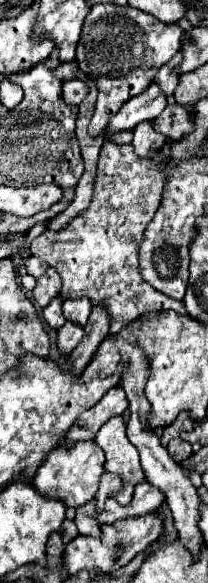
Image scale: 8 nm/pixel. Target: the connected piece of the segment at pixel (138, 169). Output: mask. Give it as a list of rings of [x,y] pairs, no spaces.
[[[107,141],[107,143],[103,145],[103,149],[101,149],[101,155],[99,155],[99,167],[97,167],[95,193],[93,193],[91,207],[89,207],[85,213],[81,213],[79,217],[75,217],[75,219],[67,225],[67,229],[57,231],[57,233],[55,233],[55,231],[43,231],[43,233],[31,243],[31,255],[37,257],[37,259],[47,261],[47,263],[49,263],[59,275],[61,275],[61,279],[63,279],[61,297],[63,297],[63,299],[81,299],[81,297],[87,297],[87,299],[91,301],[93,307],[95,307],[95,305],[103,305],[103,307],[107,309],[109,319],[111,319],[111,327],[109,327],[109,335],[111,335],[111,337],[115,337],[115,335],[121,331],[121,327],[129,325],[131,321],[135,321],[137,317],[141,317],[141,315],[145,315],[145,313],[153,313],[153,311],[169,311],[169,309],[173,309],[173,311],[177,311],[177,313],[181,313],[181,315],[187,315],[183,301],[173,301],[171,297],[165,297],[163,293],[157,293],[157,291],[155,291],[151,285],[147,285],[147,283],[141,279],[141,275],[139,275],[137,249],[139,249],[139,243],[141,243],[141,237],[143,237],[145,225],[153,219],[153,215],[155,215],[155,211],[157,211],[157,207],[159,207],[159,203],[161,203],[161,193],[163,193],[163,185],[161,185],[161,177],[157,177],[157,161],[155,161],[155,159],[145,159],[145,161],[141,161],[141,157],[137,157],[137,155],[133,153],[131,145],[115,145],[115,143]]]

